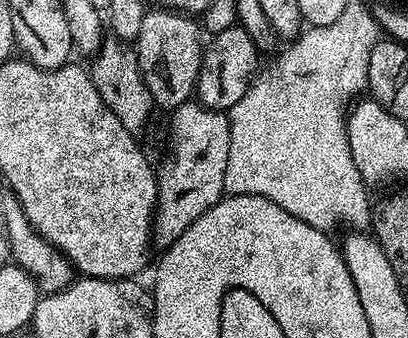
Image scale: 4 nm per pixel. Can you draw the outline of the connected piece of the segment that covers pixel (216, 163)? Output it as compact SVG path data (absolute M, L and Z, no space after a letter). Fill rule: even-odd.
M190 99L182 106L171 109L172 137L168 140L168 153L156 168L156 212L152 215L152 248L163 250L170 247L176 239L210 206L224 199L226 182L226 158L230 158L230 126L225 113L210 110L204 104Z

